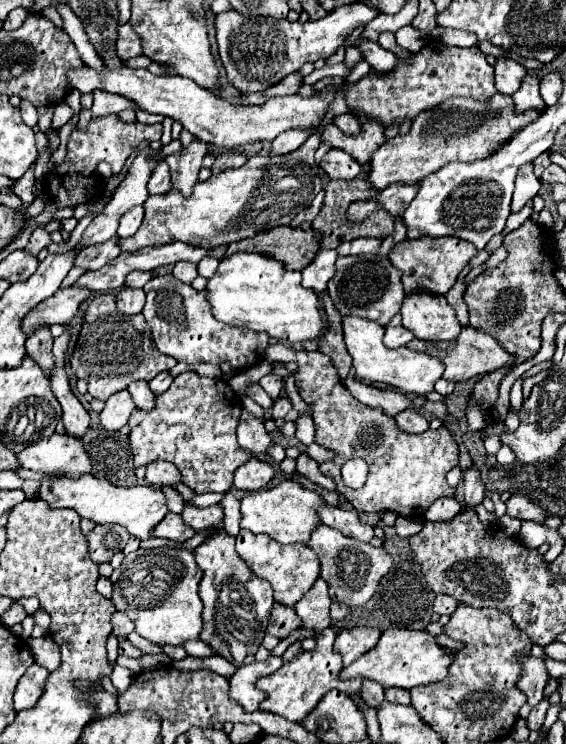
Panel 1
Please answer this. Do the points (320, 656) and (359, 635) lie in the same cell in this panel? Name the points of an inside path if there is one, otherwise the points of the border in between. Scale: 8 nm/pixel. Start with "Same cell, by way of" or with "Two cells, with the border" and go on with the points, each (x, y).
Two cells, with the border (342, 627), (340, 633), (336, 636), (334, 648), (336, 649), (336, 652), (339, 652), (342, 655), (343, 667)

